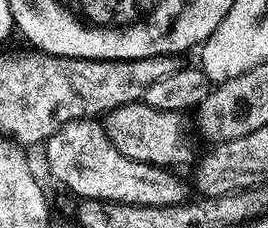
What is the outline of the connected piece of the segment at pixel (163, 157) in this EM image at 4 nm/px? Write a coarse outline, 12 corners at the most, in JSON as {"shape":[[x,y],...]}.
{"shape":[[141,101],[109,111],[114,148],[180,169],[196,155],[187,118]]}

